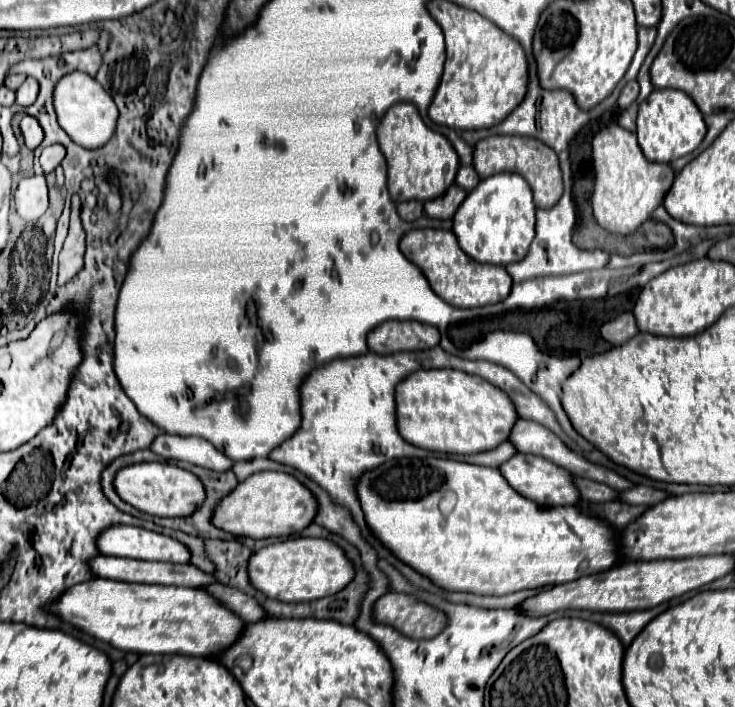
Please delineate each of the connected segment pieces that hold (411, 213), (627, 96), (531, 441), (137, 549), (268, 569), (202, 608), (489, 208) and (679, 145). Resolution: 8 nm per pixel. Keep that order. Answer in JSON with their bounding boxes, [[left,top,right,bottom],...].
[[397,202,423,222],[619,80,639,108],[509,418,635,492],[97,526,191,564],[249,538,355,602],[55,578,245,658],[453,174,535,266],[637,90,705,162]]

